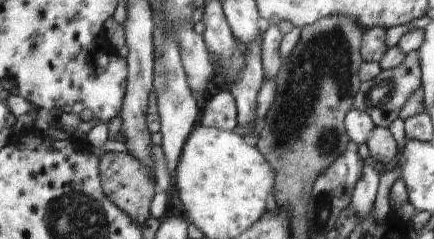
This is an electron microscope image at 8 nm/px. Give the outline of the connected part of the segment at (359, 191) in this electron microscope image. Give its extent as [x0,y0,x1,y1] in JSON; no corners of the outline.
[348,164,382,216]

